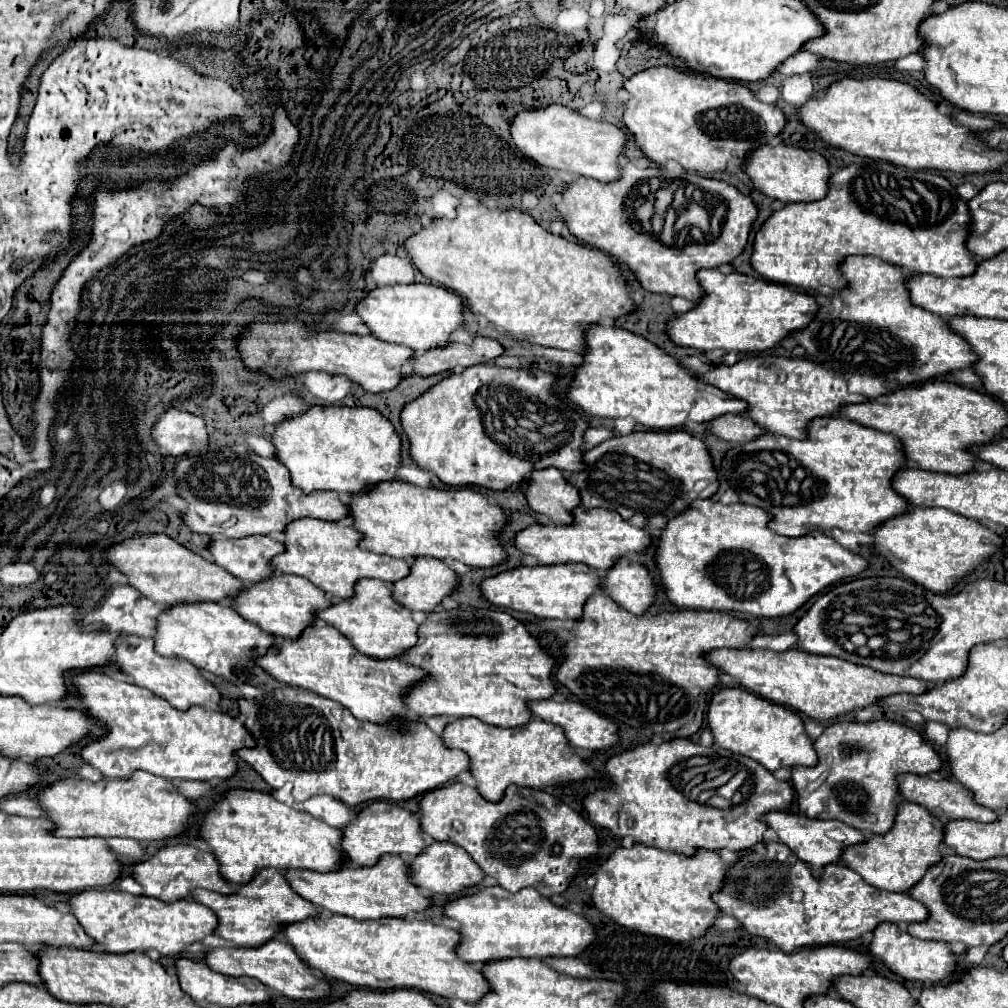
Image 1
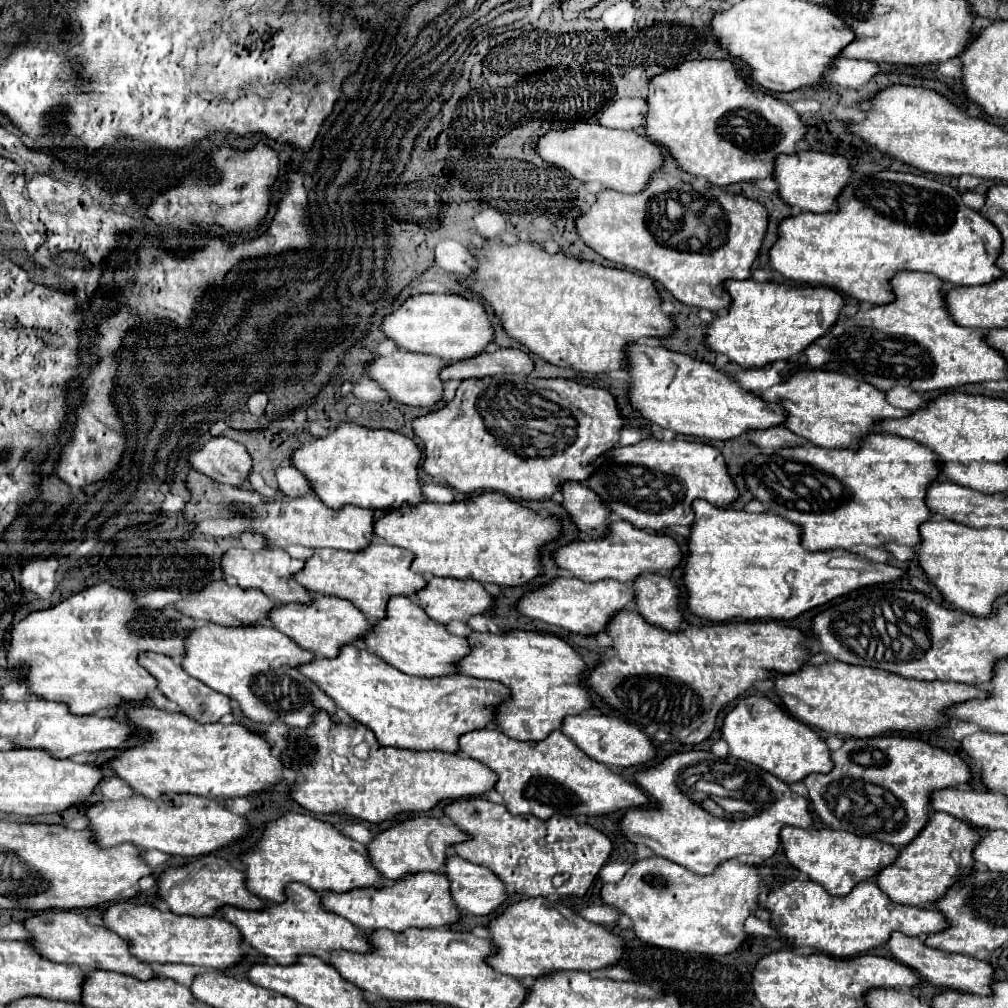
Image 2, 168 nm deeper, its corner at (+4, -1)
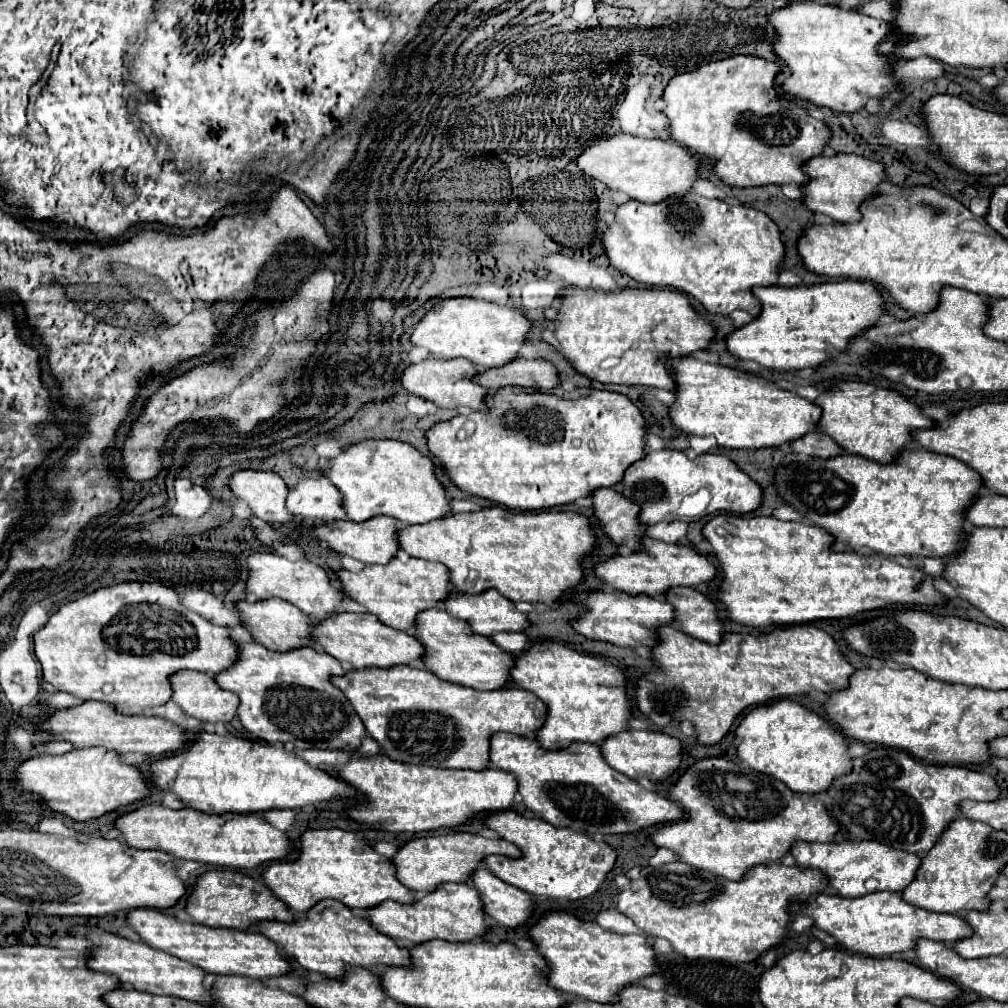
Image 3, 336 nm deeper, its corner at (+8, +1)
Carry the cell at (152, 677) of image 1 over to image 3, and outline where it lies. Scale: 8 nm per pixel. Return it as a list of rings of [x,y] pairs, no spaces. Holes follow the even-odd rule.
[[[176,671],[170,675],[170,683],[172,683],[172,701],[176,705],[180,705],[180,709],[190,715],[196,717],[200,721],[210,721],[210,723],[228,723],[234,719],[236,709],[238,709],[238,695],[234,691],[226,691],[220,689],[216,685],[216,681],[212,679],[212,675],[208,673],[200,673],[200,671]]]

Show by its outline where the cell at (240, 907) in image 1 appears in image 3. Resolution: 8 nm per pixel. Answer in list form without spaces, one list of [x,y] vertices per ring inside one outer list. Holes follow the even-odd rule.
[[[318,901],[302,917],[296,917],[292,923],[284,921],[260,921],[254,925],[254,931],[262,933],[274,941],[290,959],[296,959],[308,971],[322,973],[326,977],[340,977],[344,965],[374,969],[378,965],[408,965],[408,949],[400,947],[392,937],[378,933],[362,913],[354,913],[342,903]]]

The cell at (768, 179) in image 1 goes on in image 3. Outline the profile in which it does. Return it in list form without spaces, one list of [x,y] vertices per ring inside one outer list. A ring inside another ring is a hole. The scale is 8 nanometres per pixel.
[[[836,153],[832,157],[818,155],[814,159],[808,159],[802,171],[808,175],[808,181],[802,185],[802,191],[804,191],[802,205],[808,211],[824,213],[832,217],[834,221],[842,221],[842,223],[858,221],[860,219],[858,205],[868,195],[874,195],[878,183],[884,181],[884,169],[880,163],[852,155],[852,153]]]

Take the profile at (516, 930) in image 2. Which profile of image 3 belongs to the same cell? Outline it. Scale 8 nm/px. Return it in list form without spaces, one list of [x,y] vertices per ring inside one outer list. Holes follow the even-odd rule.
[[[566,911],[542,913],[538,921],[530,925],[528,937],[546,961],[548,985],[588,1001],[614,1001],[618,989],[652,975],[656,969],[654,949],[646,943],[646,935],[618,935]]]

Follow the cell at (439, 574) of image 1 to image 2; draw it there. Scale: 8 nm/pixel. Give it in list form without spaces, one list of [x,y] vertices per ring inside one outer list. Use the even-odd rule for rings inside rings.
[[[434,577],[432,581],[428,581],[426,589],[422,589],[420,593],[416,593],[416,601],[420,603],[420,607],[434,621],[440,621],[442,625],[446,625],[450,621],[468,623],[470,617],[474,617],[474,615],[486,615],[494,607],[494,597],[484,589],[482,583],[476,583],[472,579],[460,579],[458,581],[458,579]]]

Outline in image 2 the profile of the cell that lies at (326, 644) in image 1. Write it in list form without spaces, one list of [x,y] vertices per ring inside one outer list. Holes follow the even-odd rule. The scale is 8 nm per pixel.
[[[354,645],[342,647],[336,659],[314,659],[310,665],[302,665],[300,671],[328,693],[338,707],[372,729],[380,745],[410,751],[458,753],[458,739],[472,729],[492,725],[500,703],[510,699],[510,689],[502,683],[468,675],[434,679],[406,675]]]

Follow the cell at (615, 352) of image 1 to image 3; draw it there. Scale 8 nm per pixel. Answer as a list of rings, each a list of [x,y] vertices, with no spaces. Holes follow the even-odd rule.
[[[696,357],[670,359],[666,365],[666,371],[670,375],[676,375],[674,379],[676,399],[668,407],[668,417],[672,425],[682,433],[714,437],[720,447],[728,447],[728,449],[760,449],[760,447],[782,447],[790,443],[792,439],[798,439],[800,435],[816,429],[820,407],[816,407],[814,403],[808,403],[808,399],[804,397],[798,397],[794,393],[788,393],[776,387],[772,381],[766,381],[762,377],[756,377],[738,369],[722,367],[722,365],[704,363]]]

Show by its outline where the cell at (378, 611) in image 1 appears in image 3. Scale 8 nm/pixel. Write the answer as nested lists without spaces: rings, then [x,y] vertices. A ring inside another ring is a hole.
[[[442,609],[420,611],[416,615],[416,625],[412,629],[412,635],[424,647],[422,665],[428,671],[432,671],[436,677],[440,677],[448,683],[458,683],[458,685],[490,691],[490,689],[502,687],[510,681],[508,671],[514,663],[512,653],[502,651],[488,637],[474,633],[468,627],[468,623],[464,623],[462,619],[452,619]]]

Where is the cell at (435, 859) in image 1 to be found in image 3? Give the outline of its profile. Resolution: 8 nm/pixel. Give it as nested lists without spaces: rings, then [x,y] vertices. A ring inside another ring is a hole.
[[[476,867],[468,883],[480,893],[484,913],[498,925],[518,927],[528,921],[534,903],[522,889],[500,881],[486,867]]]

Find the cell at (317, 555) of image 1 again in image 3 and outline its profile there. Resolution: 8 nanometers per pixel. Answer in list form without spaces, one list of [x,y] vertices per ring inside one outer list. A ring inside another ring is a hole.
[[[394,555],[386,565],[366,565],[358,573],[340,569],[338,581],[342,585],[344,595],[358,601],[366,611],[378,615],[382,623],[400,631],[412,629],[418,611],[436,607],[436,603],[450,593],[448,569],[442,563],[418,559],[410,555],[406,557]]]

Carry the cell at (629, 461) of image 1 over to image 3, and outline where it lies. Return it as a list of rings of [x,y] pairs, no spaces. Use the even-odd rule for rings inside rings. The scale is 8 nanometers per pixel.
[[[660,449],[648,451],[640,461],[632,463],[622,481],[614,485],[614,489],[630,499],[634,505],[640,507],[640,521],[644,525],[654,525],[660,521],[670,521],[670,513],[674,513],[682,499],[690,493],[696,493],[700,487],[706,487],[711,495],[707,514],[724,513],[750,513],[758,509],[762,501],[762,491],[756,481],[752,481],[746,473],[742,473],[734,461],[726,455],[702,453],[696,459],[688,459],[684,451],[678,449]]]

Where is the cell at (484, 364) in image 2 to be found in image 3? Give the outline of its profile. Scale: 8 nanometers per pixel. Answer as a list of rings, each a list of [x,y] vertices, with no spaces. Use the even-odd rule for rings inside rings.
[[[516,357],[502,367],[476,373],[474,381],[486,389],[498,389],[504,385],[552,389],[558,385],[558,371],[550,361]]]

